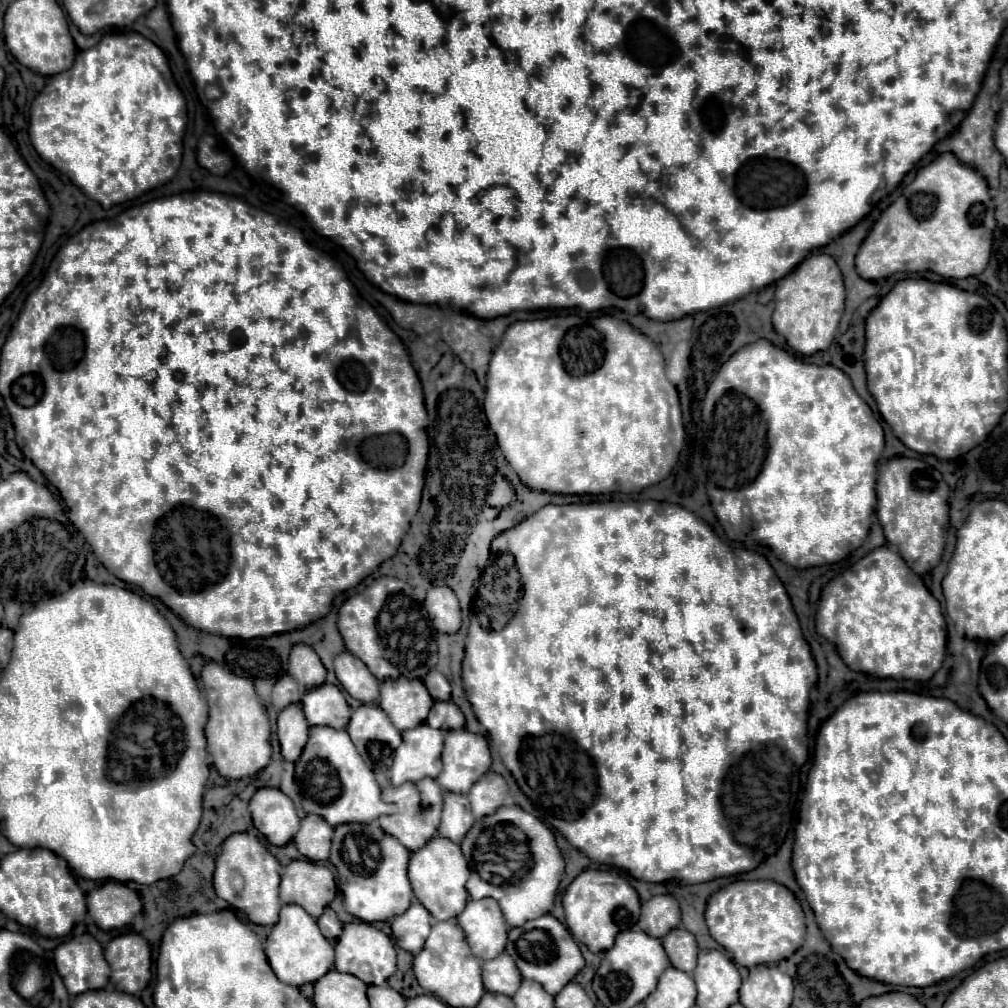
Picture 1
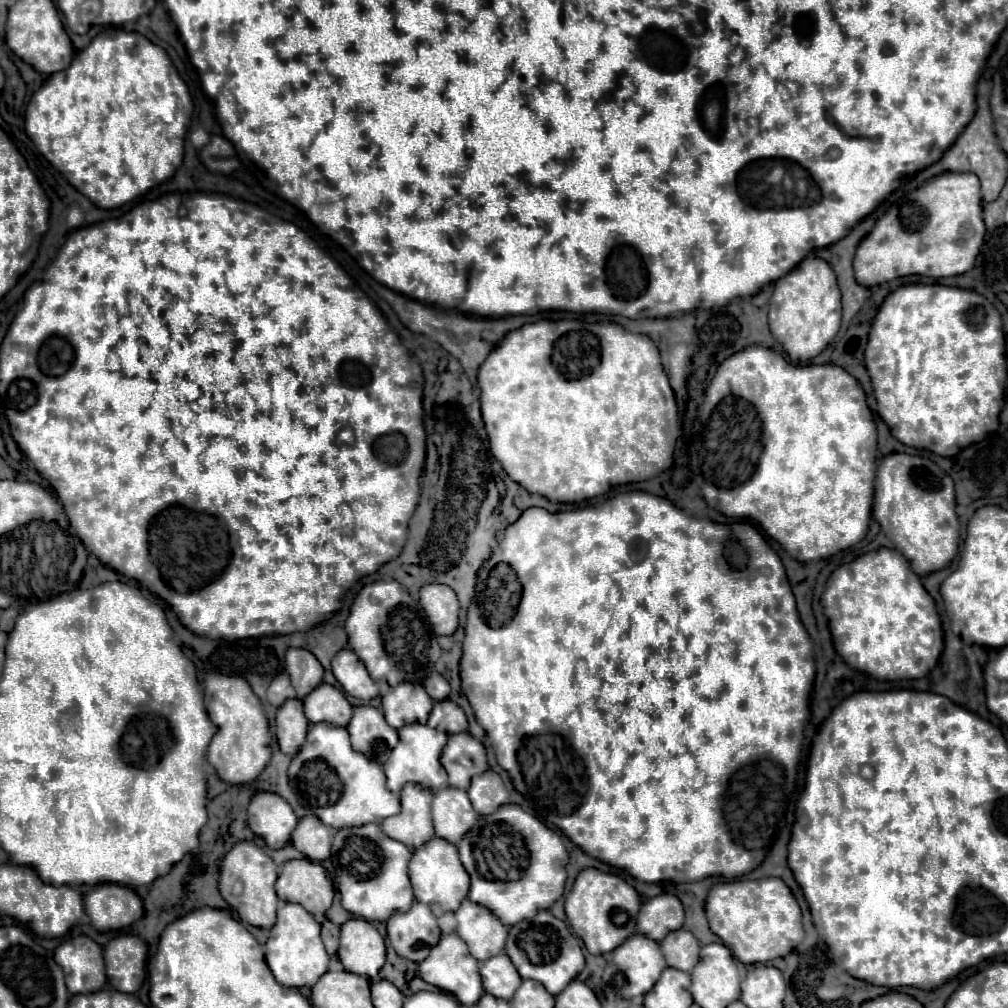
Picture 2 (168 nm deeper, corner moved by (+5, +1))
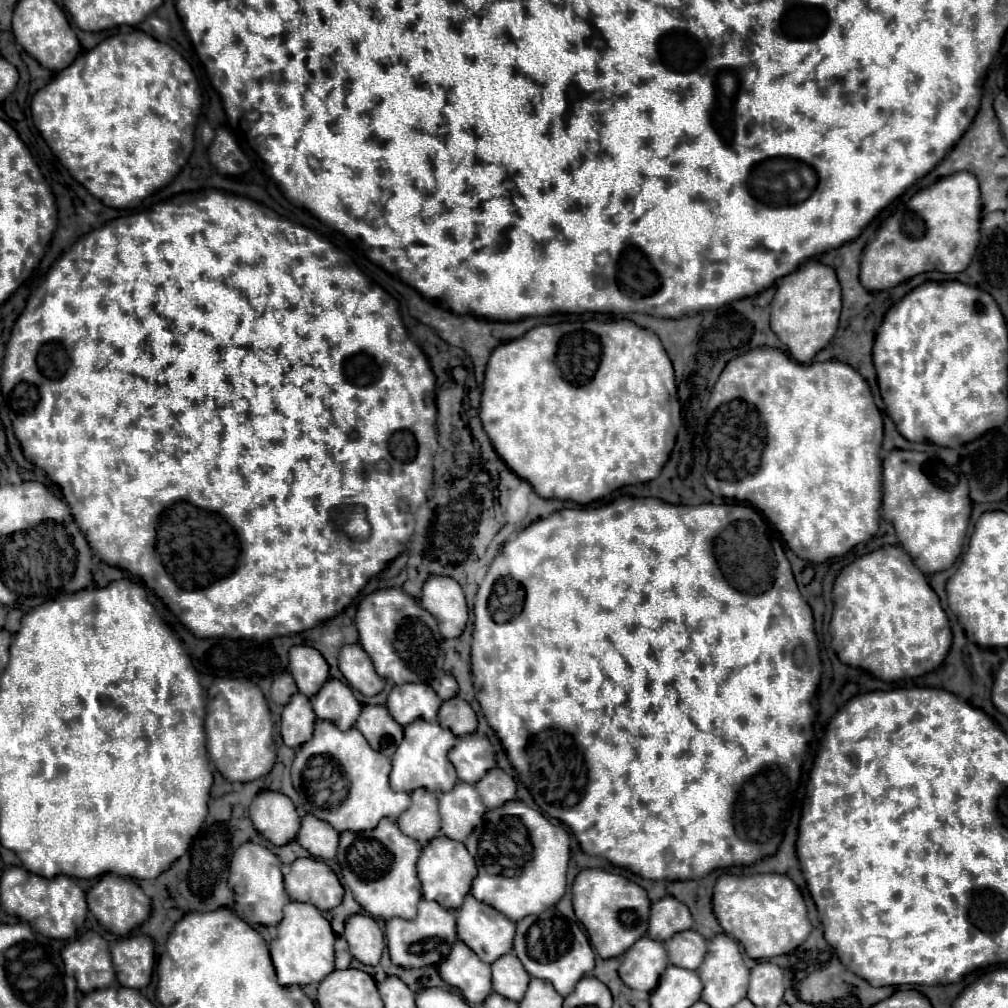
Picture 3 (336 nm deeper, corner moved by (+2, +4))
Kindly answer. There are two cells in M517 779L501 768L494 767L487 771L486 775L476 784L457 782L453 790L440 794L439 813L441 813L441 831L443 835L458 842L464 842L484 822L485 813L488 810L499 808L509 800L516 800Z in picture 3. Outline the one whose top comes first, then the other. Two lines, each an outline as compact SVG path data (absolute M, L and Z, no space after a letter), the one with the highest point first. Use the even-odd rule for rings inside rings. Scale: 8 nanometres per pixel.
M494 767L474 784L488 810L499 808L509 800L516 800L517 779L501 768Z
M457 782L453 790L440 794L439 813L443 835L464 842L484 822L485 808L474 784Z

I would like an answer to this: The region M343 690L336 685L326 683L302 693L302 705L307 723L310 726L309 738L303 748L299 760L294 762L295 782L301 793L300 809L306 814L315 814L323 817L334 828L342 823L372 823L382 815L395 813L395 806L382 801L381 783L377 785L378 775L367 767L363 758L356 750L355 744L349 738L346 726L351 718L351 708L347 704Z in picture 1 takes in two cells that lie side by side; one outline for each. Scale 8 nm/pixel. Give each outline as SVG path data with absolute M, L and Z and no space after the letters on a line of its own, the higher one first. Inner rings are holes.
M326 683L302 693L300 705L309 726L327 726L344 730L351 718L343 690Z
M310 726L306 746L294 768L302 798L300 809L323 817L334 828L342 823L372 823L382 815L395 813L395 806L382 801L381 783L375 781L378 775L363 762L345 729Z

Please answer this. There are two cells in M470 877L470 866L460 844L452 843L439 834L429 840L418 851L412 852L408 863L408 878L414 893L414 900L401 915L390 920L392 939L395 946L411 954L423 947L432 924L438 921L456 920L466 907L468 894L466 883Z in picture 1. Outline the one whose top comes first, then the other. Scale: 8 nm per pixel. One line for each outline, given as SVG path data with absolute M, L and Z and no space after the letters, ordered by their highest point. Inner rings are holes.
M439 834L418 851L412 852L408 863L408 878L414 898L431 913L436 922L455 921L459 912L466 907L468 894L465 885L469 877L470 866L460 844L452 843Z
M414 899L411 905L401 915L390 920L392 939L395 946L401 947L411 954L417 953L423 947L429 936L434 917Z

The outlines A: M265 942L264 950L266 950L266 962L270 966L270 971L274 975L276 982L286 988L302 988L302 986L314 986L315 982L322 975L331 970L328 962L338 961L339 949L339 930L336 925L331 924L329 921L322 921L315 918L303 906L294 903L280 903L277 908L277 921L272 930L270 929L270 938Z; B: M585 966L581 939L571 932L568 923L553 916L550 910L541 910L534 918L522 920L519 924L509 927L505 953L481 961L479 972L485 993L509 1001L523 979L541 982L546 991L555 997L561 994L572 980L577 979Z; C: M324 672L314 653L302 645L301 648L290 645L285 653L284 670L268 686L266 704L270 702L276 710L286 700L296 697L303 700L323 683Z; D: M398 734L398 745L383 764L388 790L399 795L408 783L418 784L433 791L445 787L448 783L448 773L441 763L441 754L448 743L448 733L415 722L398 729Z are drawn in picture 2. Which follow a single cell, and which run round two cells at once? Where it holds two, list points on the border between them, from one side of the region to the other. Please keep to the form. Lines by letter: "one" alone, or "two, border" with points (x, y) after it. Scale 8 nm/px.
A: two, border (321, 922), (321, 940), (332, 961)
B: two, border (504, 953), (513, 965), (523, 978)
C: two, border (284, 669), (290, 683), (297, 696)
D: one

